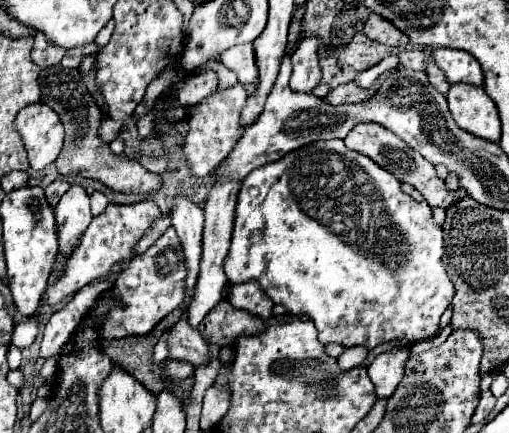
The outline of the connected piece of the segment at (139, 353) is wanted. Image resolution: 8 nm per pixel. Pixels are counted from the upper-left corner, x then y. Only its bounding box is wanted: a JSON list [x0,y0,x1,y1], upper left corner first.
[101,318,171,394]

